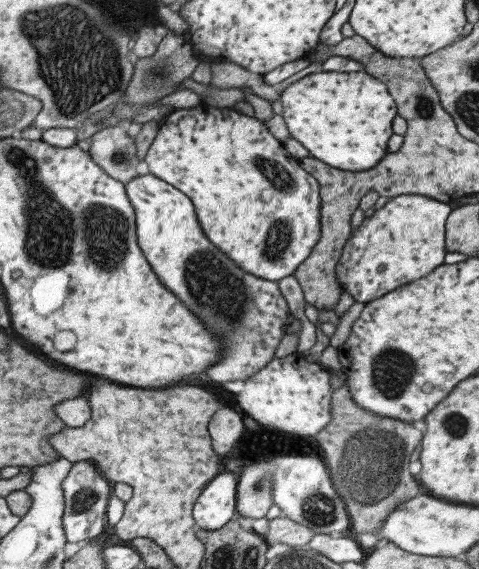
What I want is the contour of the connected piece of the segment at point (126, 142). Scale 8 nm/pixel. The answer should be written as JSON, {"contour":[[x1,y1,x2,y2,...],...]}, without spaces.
{"contour":[[125,124,106,127,94,133,88,152,99,167,124,184,139,176,137,148,134,139,127,136]]}

